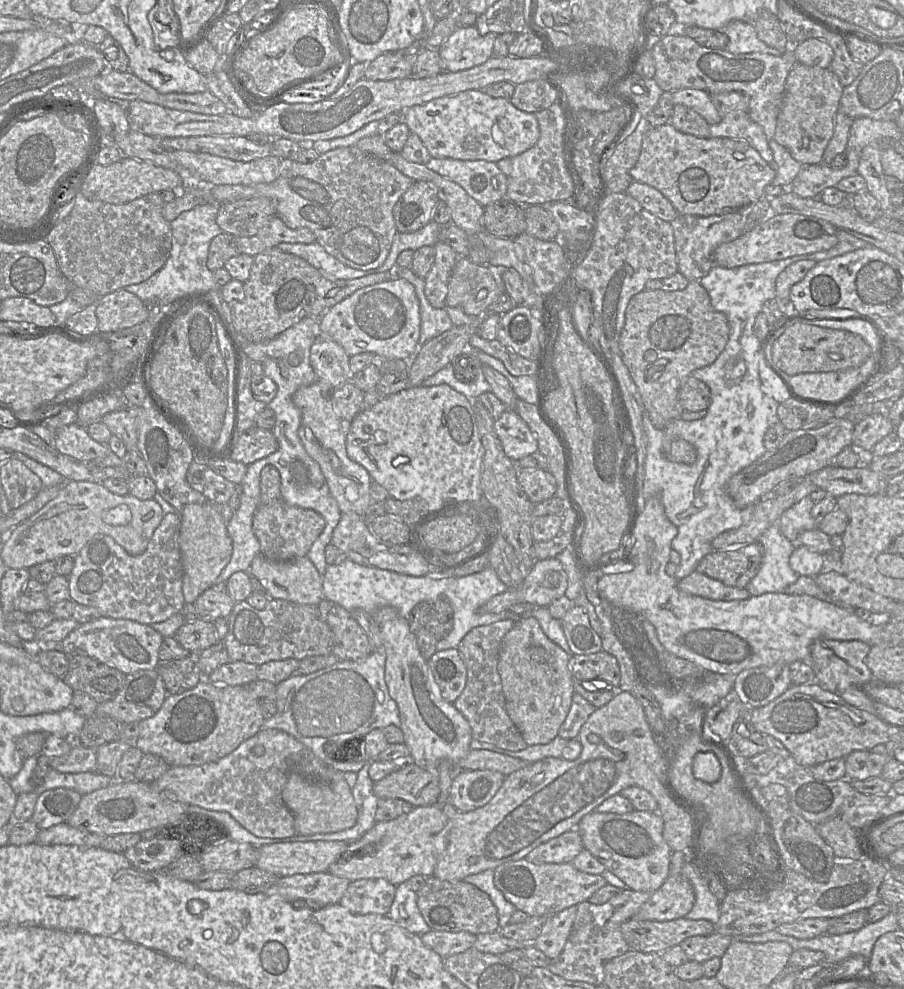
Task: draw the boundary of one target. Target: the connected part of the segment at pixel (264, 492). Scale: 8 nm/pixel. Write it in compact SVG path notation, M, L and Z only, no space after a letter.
M266 465L260 475L260 502L254 513L252 528L260 544L260 553L270 560L289 560L306 556L325 527L324 518L312 509L288 505L282 498L281 478L277 468Z

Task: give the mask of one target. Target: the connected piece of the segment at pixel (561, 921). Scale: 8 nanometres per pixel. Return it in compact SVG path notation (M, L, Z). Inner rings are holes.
M573 905L548 916L541 934L533 941L533 946L541 950L549 959L557 958L570 935L576 913L577 905Z

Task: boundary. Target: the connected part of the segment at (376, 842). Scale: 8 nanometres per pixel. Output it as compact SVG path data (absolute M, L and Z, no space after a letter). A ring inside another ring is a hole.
M417 806L398 818L376 822L360 839L350 842L346 851L327 872L351 882L359 879L383 878L398 886L412 876L433 875L436 864L447 847L449 820L441 806ZM366 844L373 846L373 853L356 856L354 853Z

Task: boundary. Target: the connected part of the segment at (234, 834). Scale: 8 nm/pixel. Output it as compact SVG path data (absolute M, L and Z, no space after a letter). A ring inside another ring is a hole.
M189 805L188 814L200 818L204 815L207 818L213 819L213 824L217 824L222 827L224 839L226 839L225 836L228 834L230 839L239 843L248 843L255 848L260 848L266 844L286 842L285 838L267 839L255 836L227 812L208 810L199 806Z

